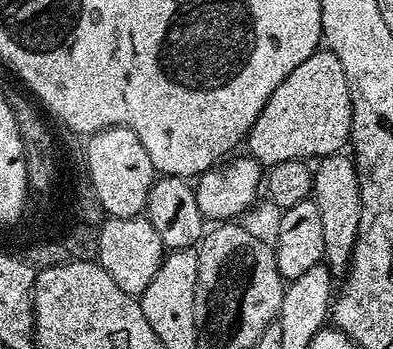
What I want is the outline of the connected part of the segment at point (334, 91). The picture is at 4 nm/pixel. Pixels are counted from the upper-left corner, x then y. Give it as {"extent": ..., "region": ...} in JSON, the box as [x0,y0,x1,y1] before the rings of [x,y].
{"extent":[245,48,351,168],"region":[[[326,48],[315,50],[309,60],[289,72],[261,116],[250,124],[251,135],[245,138],[245,146],[247,142],[250,157],[267,168],[294,158],[318,160],[340,153],[351,136],[351,89],[341,60]]]}

